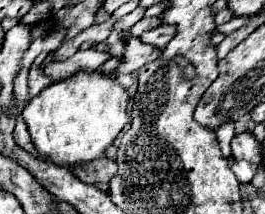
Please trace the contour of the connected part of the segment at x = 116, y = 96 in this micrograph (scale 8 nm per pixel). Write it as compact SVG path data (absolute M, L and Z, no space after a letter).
M74 73L74 77L50 83L42 93L28 101L22 119L40 155L56 165L74 165L104 155L106 147L118 137L128 121L128 91L110 73Z

